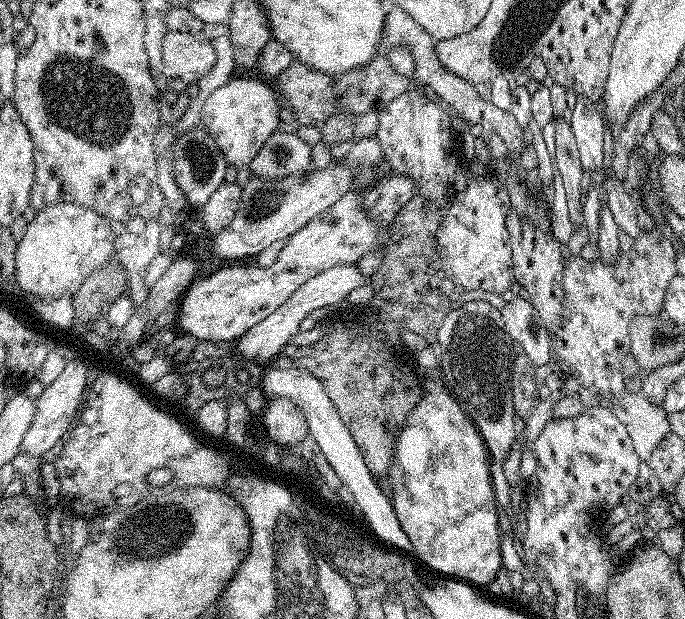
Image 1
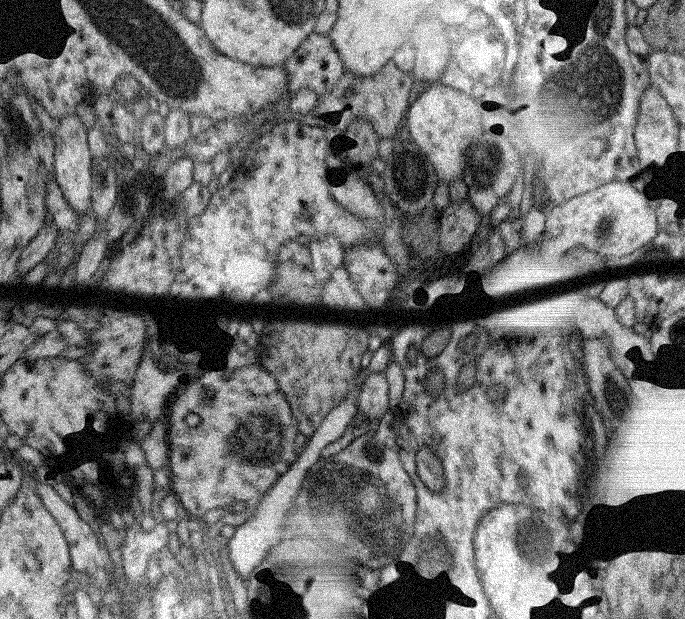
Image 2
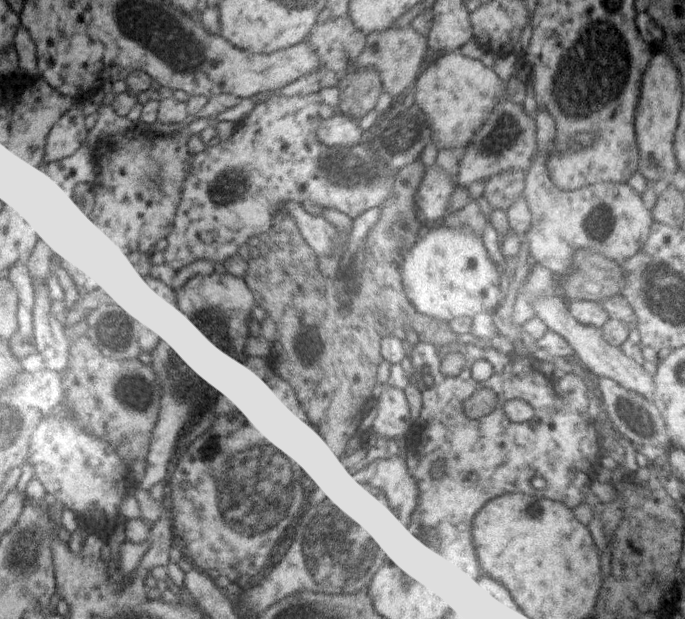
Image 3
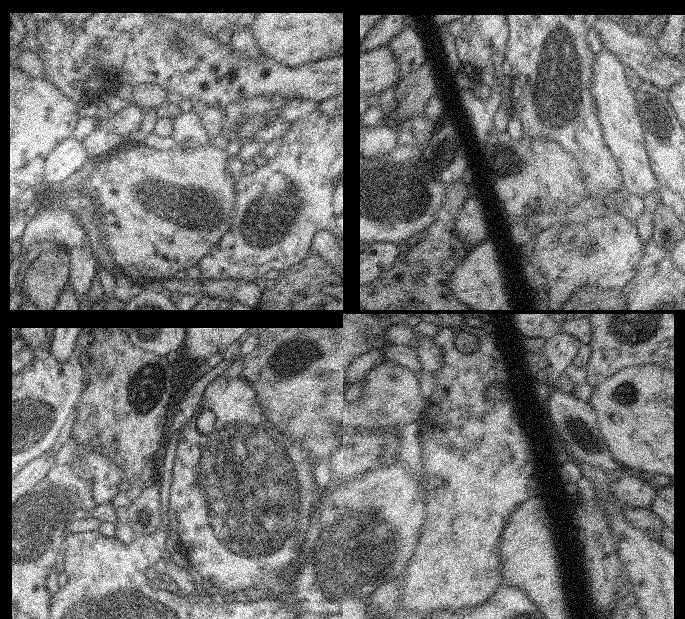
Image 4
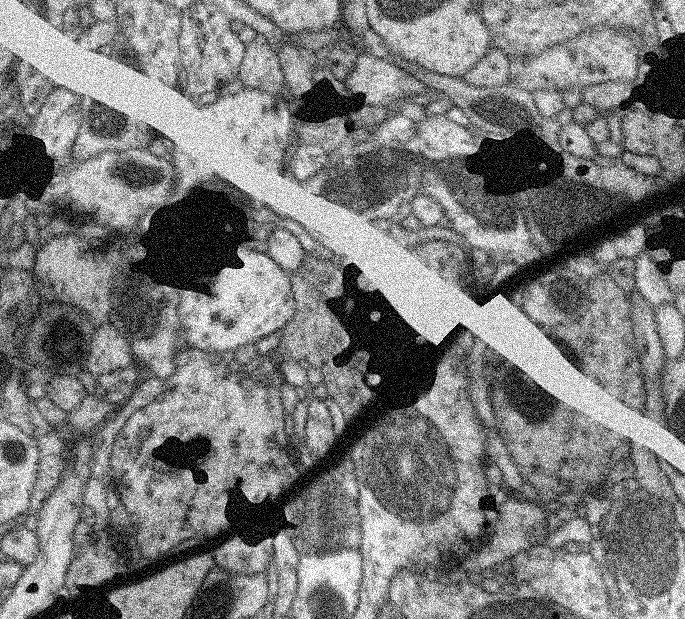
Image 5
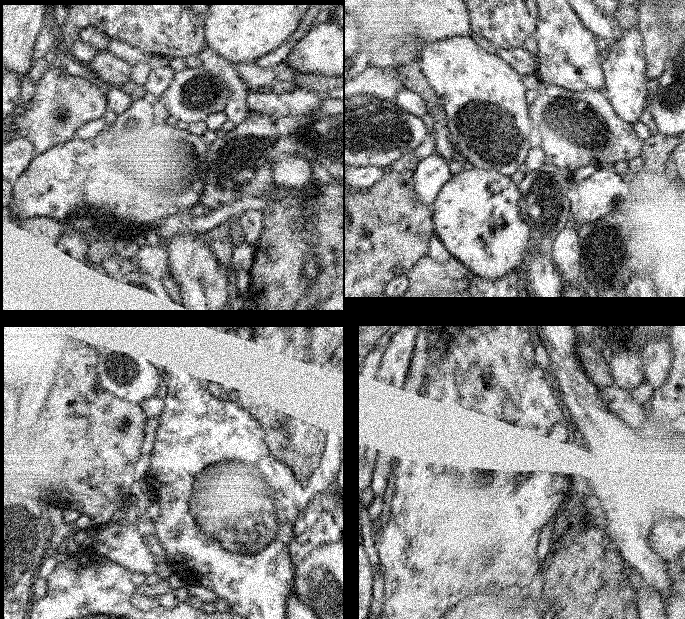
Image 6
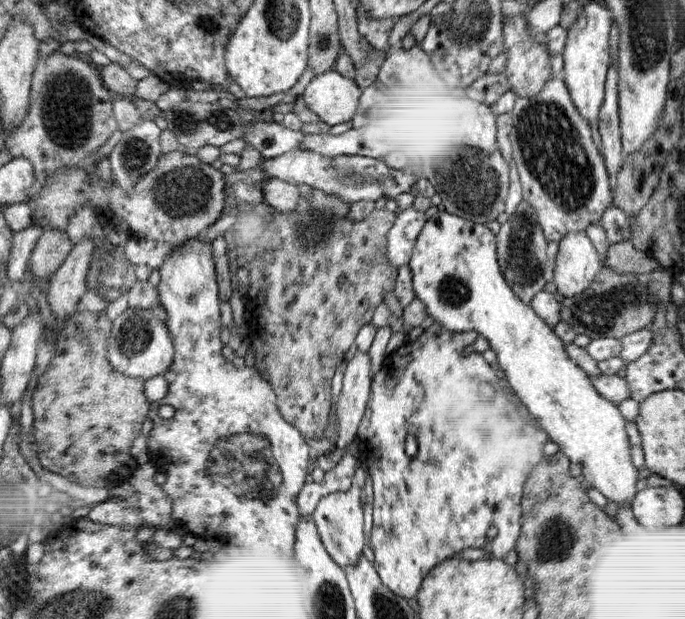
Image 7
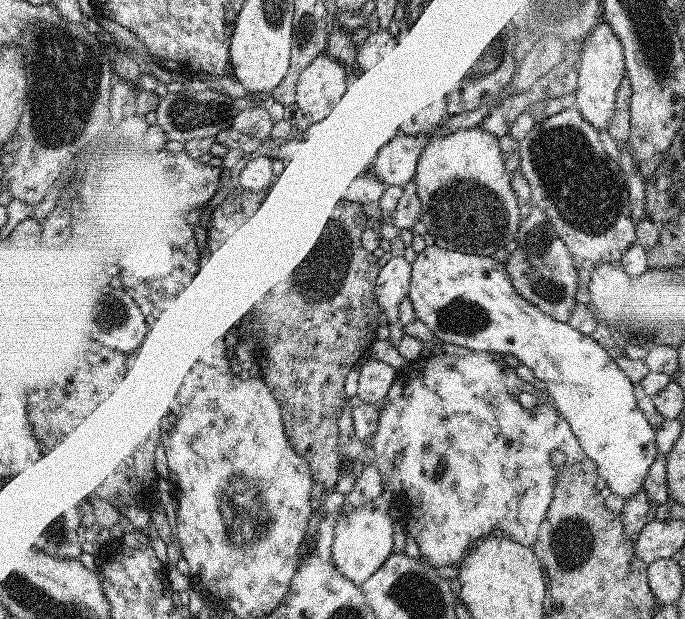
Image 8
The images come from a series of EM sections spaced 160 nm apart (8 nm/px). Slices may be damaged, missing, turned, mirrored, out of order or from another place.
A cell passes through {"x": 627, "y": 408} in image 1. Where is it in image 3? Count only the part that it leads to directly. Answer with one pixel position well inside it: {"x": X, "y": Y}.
{"x": 0, "y": 363}

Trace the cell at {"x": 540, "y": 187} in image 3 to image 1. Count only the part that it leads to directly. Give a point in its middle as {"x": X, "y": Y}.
{"x": 60, "y": 251}

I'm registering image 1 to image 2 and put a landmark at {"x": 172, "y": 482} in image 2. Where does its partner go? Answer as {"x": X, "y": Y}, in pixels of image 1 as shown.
{"x": 505, "y": 548}

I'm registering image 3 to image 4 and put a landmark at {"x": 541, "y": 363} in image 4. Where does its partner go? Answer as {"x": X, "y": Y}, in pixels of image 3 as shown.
{"x": 590, "y": 350}

